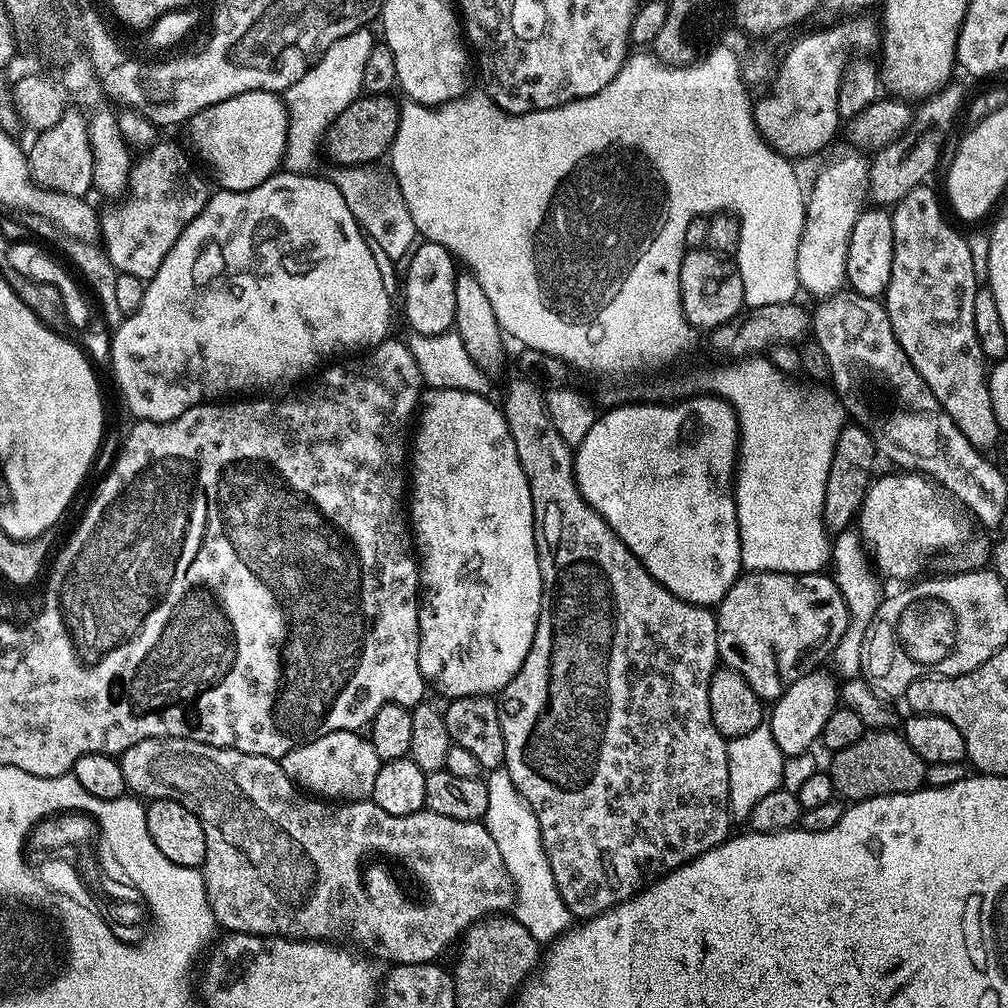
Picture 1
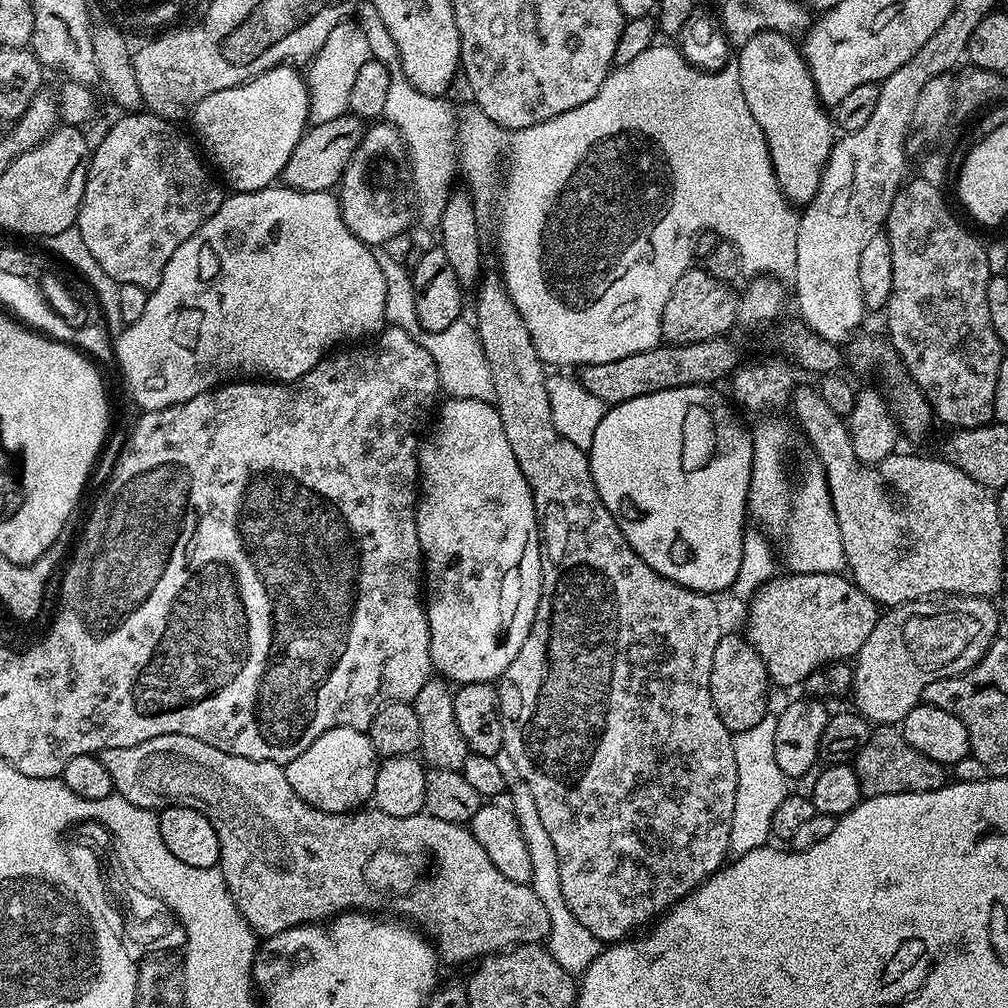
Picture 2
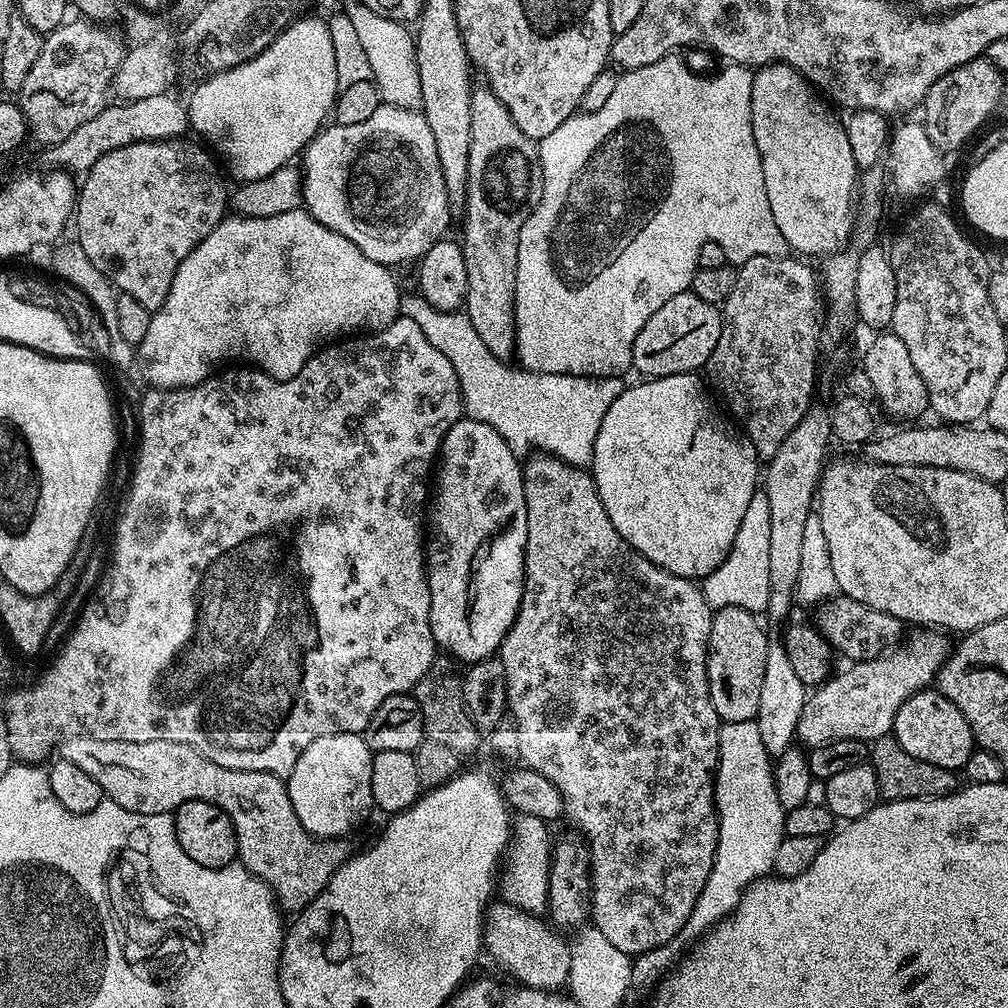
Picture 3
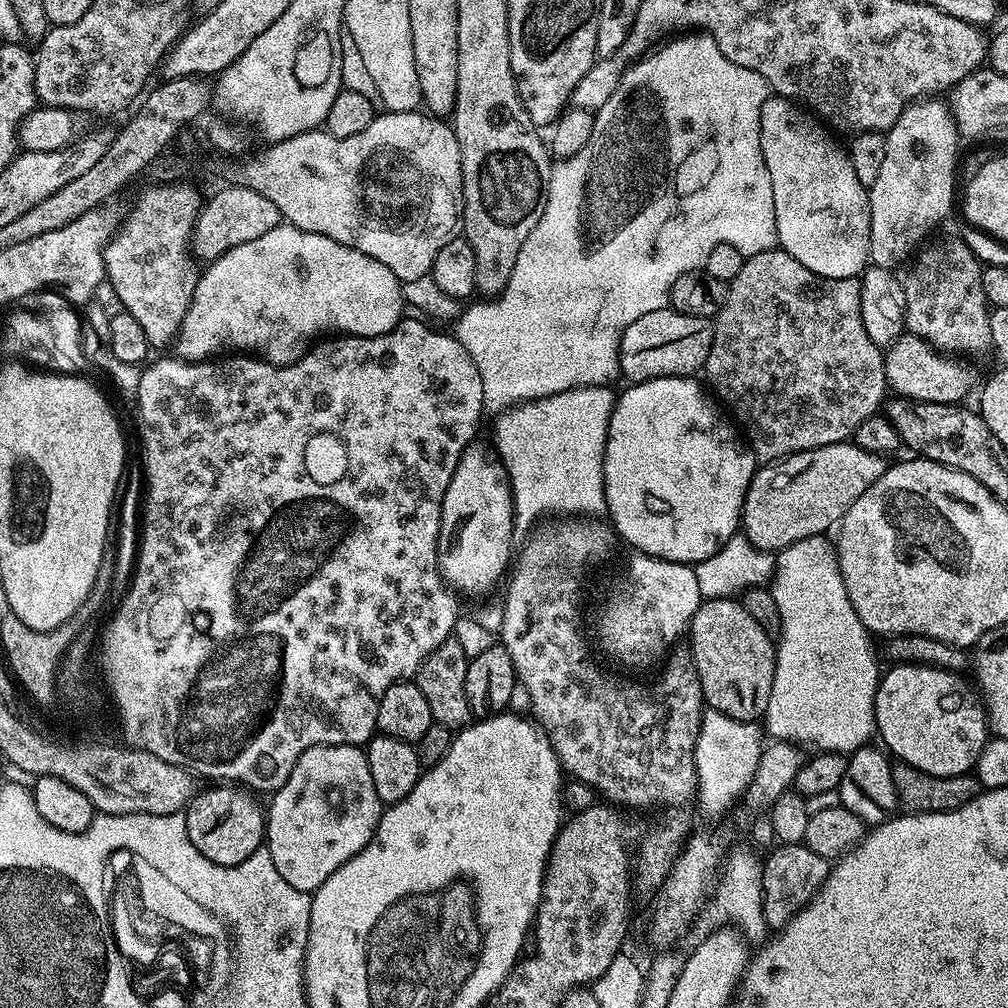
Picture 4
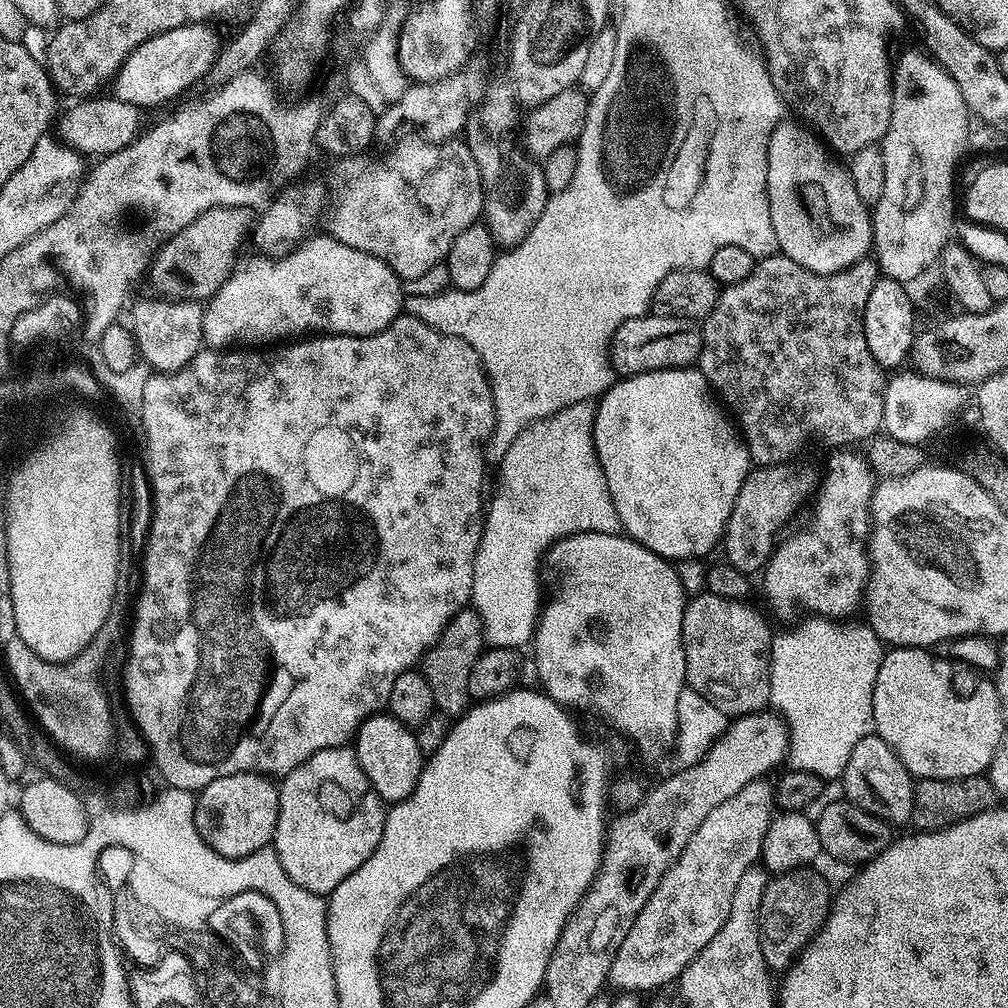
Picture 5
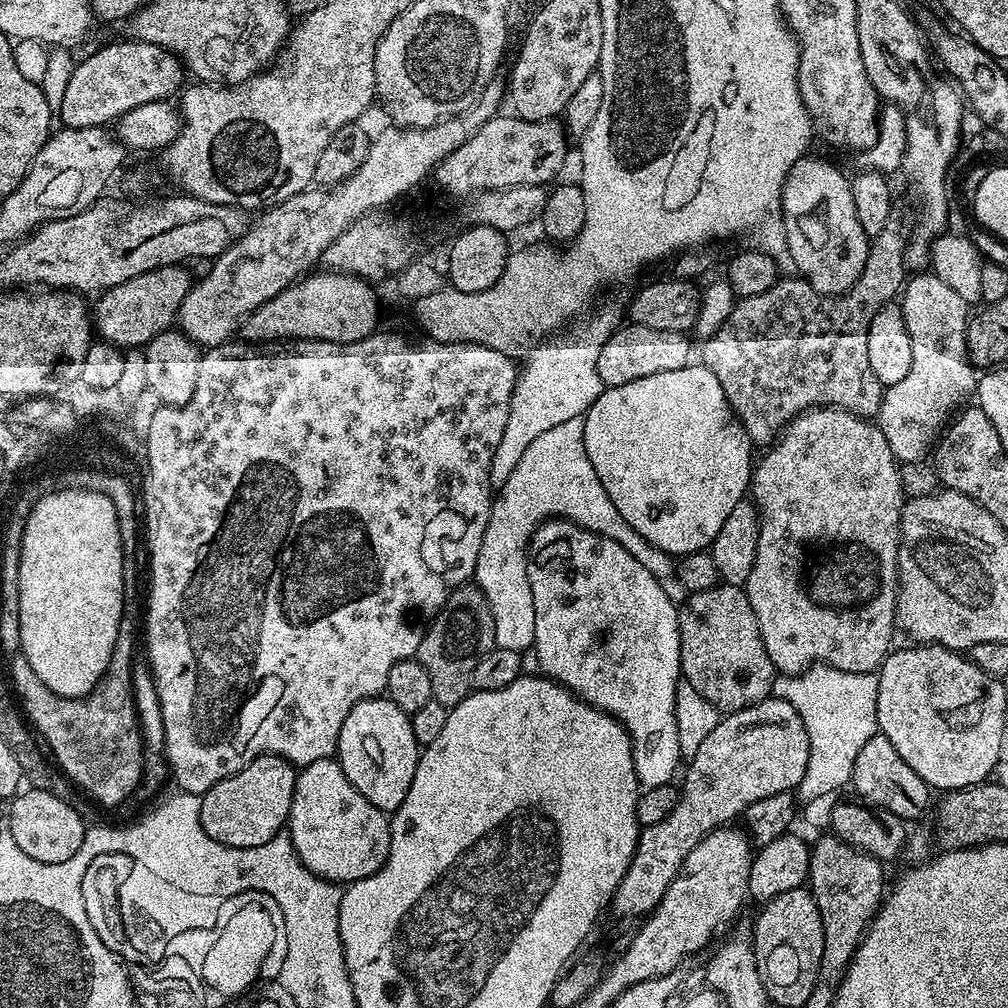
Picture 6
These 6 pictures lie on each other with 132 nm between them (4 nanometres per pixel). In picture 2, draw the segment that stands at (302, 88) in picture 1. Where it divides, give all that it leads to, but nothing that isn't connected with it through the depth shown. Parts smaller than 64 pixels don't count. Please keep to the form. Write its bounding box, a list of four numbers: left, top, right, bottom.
[306,19,371,124]

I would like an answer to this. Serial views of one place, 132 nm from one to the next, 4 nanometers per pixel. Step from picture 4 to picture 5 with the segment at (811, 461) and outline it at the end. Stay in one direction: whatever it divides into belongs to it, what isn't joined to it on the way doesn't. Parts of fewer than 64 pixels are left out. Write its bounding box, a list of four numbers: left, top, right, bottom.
[722,462,817,574]

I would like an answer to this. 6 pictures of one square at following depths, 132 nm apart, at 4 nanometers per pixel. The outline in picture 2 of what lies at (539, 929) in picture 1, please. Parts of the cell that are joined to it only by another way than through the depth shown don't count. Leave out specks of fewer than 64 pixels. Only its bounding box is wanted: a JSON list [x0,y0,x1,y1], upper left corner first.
[506,778,600,975]

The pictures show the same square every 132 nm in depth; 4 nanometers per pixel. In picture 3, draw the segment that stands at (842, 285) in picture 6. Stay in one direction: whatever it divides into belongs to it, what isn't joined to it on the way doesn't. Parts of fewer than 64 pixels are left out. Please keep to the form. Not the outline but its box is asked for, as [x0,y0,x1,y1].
[750,64,858,258]

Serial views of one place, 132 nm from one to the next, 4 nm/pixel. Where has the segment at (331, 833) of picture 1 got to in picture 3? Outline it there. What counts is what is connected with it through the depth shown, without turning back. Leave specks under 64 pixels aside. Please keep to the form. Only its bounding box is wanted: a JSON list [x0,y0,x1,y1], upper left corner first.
[62,736,570,990]

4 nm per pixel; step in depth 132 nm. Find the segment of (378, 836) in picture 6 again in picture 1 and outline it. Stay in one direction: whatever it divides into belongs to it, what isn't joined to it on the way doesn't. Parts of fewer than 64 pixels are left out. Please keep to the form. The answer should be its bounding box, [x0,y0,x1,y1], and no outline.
[279,731,382,802]

